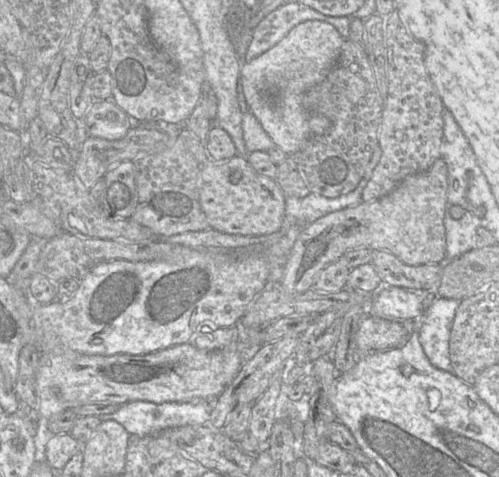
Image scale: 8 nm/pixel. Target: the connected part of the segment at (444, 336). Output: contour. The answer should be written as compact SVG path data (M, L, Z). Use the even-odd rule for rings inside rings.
M437 296L423 315L414 320L418 320L418 339L431 364L451 373L450 334L459 302Z

